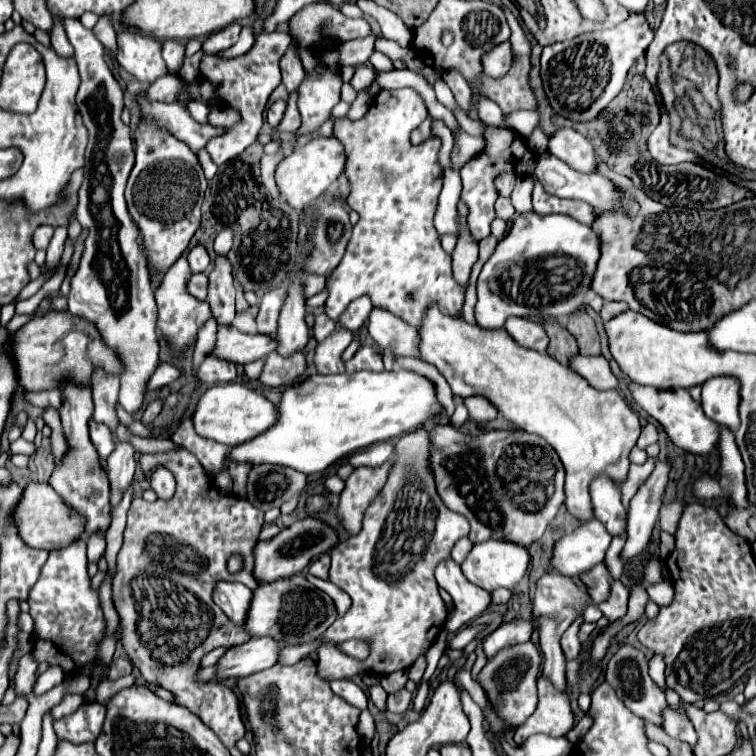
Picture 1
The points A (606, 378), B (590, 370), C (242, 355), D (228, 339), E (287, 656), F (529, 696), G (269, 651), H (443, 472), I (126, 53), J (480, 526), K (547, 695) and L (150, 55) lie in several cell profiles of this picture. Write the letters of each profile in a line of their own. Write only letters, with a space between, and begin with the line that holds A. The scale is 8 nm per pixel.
A B
C D
E
F
G
H J
I L
K

